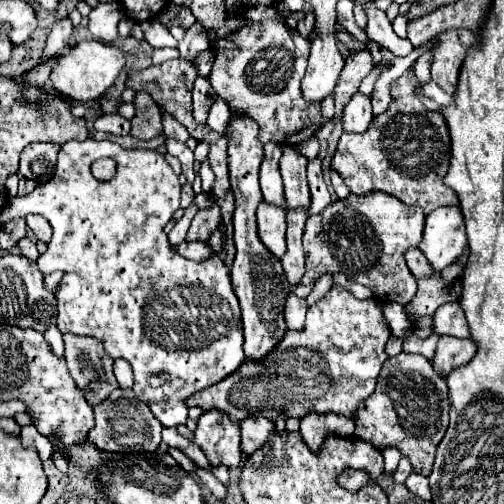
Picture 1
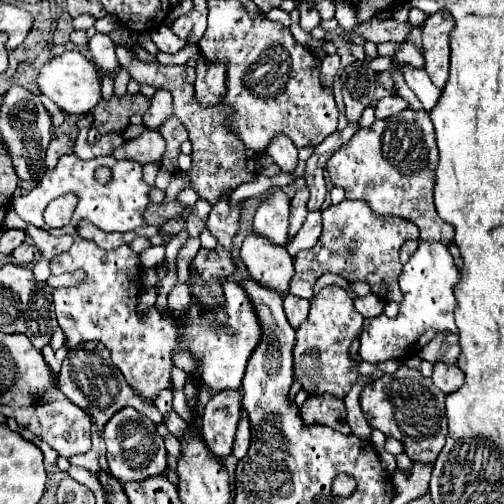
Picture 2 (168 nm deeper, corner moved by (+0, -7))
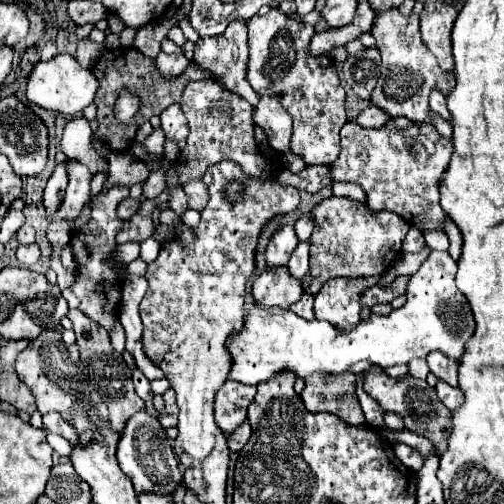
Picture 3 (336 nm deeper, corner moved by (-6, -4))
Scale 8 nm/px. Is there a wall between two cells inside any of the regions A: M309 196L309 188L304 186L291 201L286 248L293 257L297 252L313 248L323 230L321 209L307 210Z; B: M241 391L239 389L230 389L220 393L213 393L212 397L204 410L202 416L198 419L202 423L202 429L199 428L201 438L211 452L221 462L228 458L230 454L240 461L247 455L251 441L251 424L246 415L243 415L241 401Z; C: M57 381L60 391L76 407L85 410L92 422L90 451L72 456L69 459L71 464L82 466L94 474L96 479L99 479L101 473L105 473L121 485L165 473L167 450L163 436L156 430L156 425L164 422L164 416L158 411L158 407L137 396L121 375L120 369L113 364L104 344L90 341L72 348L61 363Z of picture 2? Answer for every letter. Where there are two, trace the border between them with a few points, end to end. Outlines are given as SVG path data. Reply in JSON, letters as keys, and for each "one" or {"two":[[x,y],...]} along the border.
{"A":{"two":[[309,211],[305,215],[299,230],[291,241],[287,243]]},"B":{"two":[[243,415],[237,422],[231,448],[232,453]]},"C":{"two":[[156,424],[129,405],[118,409],[107,420],[103,426],[102,438],[111,476]]}}

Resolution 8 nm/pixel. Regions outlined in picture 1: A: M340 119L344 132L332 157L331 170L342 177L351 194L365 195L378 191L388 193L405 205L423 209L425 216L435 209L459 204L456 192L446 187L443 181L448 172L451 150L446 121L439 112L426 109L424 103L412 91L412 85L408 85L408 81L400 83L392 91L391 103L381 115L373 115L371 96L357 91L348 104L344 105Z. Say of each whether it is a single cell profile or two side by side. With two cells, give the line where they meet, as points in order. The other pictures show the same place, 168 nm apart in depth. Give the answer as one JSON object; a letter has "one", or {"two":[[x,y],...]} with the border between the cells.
{"A":{"two":[[374,116],[362,132],[344,131]]}}

